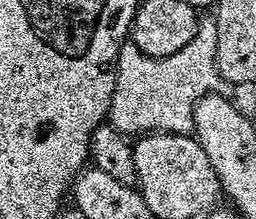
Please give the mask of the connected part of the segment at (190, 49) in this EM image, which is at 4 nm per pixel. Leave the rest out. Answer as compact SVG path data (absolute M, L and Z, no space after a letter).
M201 25L200 31L174 56L151 58L130 40L120 48L116 61L116 87L107 121L125 136L161 134L191 135L196 104L207 94L219 91L222 79L216 66L218 32L211 25Z

